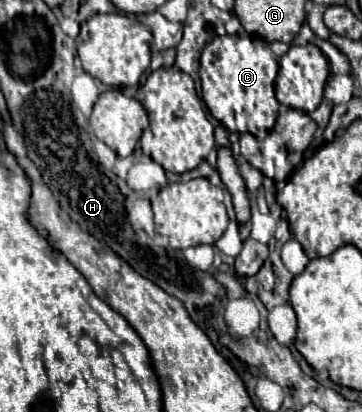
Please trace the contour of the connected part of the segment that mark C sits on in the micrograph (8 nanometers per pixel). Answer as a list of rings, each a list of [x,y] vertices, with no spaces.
[[[234,34],[218,36],[206,44],[200,58],[202,100],[210,114],[230,132],[250,132],[258,140],[266,138],[278,118],[278,100],[274,96],[274,78],[278,72],[278,58],[264,38]]]

